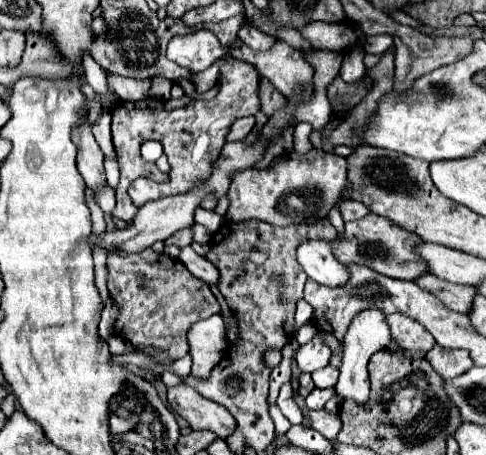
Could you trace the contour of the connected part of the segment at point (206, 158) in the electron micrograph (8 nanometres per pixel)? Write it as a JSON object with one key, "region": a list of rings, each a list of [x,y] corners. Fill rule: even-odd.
{"region":[[[242,60],[226,62],[220,68],[218,84],[220,84],[220,92],[216,98],[196,100],[200,104],[200,110],[196,102],[188,104],[186,108],[166,110],[160,100],[152,100],[152,98],[146,98],[140,102],[118,102],[118,106],[114,106],[112,140],[118,152],[118,164],[120,164],[120,184],[116,190],[116,212],[114,212],[116,218],[132,222],[142,204],[154,198],[164,198],[170,194],[182,194],[190,190],[198,180],[210,174],[212,162],[220,156],[220,150],[226,144],[226,136],[230,132],[232,122],[244,116],[254,116],[258,112],[260,108],[258,72],[254,70],[252,64],[244,64]],[[194,104],[196,104],[196,112],[194,112]],[[144,140],[158,140],[164,146],[164,154],[168,156],[168,162],[170,162],[170,180],[167,174],[158,171],[153,175],[155,182],[140,178],[140,174],[148,174],[152,168],[140,156],[140,144]],[[164,181],[168,182],[159,184]]]}

